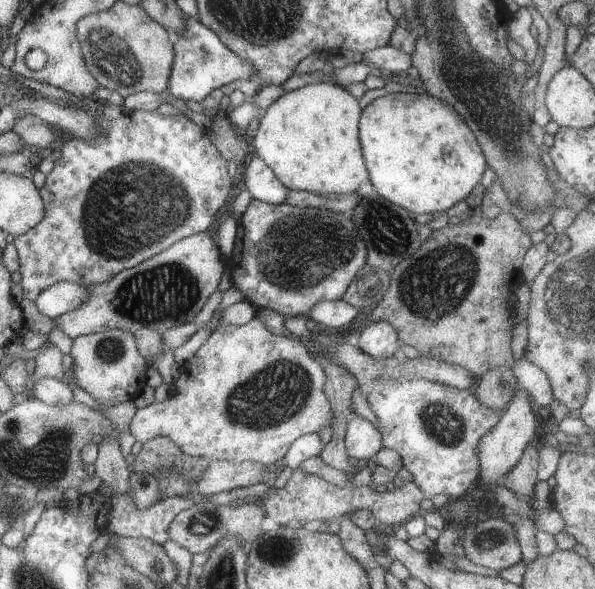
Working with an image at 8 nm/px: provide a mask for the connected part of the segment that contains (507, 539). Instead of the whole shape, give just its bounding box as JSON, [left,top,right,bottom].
[460,519,523,571]

